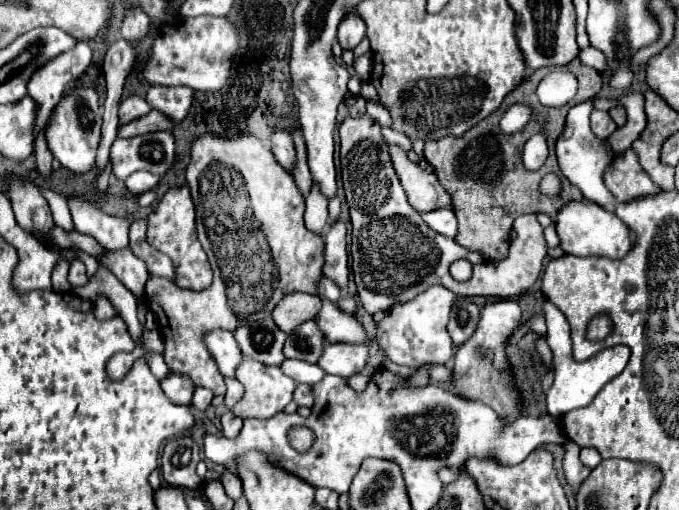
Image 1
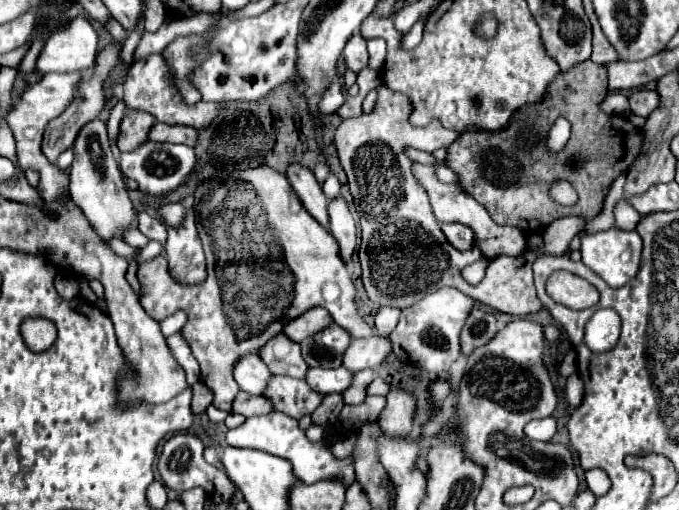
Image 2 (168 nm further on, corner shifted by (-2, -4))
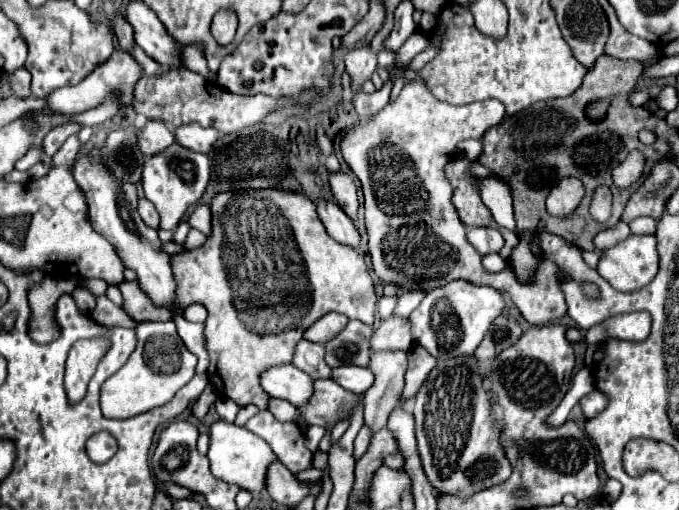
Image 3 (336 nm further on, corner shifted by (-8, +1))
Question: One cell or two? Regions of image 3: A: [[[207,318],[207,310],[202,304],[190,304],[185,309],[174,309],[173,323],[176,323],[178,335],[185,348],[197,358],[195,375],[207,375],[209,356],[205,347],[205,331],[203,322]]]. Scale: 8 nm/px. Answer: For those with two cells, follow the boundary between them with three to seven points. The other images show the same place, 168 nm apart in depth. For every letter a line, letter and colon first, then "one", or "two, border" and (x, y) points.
A: two, border (182, 310), (182, 314), (187, 320), (202, 323)

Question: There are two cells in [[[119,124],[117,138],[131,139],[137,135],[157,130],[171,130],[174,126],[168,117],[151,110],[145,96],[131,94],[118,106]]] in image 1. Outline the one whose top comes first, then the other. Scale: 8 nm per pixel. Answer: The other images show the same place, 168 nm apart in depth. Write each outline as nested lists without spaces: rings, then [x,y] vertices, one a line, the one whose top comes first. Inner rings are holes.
[[[131,94],[126,99],[121,100],[118,106],[119,124],[132,121],[137,117],[143,117],[151,110],[145,96]]]
[[[150,110],[143,117],[137,117],[118,126],[117,138],[131,139],[131,137],[152,131],[171,130],[173,126],[173,122],[170,122],[168,117],[158,111]]]

